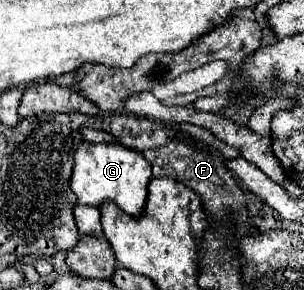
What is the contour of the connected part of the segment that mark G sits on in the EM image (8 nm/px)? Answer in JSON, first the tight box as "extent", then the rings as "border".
{"extent":[70,141,152,215],"border":[[[82,141],[74,153],[74,171],[70,187],[78,197],[78,203],[100,207],[104,201],[114,201],[122,211],[130,215],[140,215],[144,209],[148,183],[152,179],[150,163],[140,151],[128,149],[118,141],[112,143],[88,143]]]}

